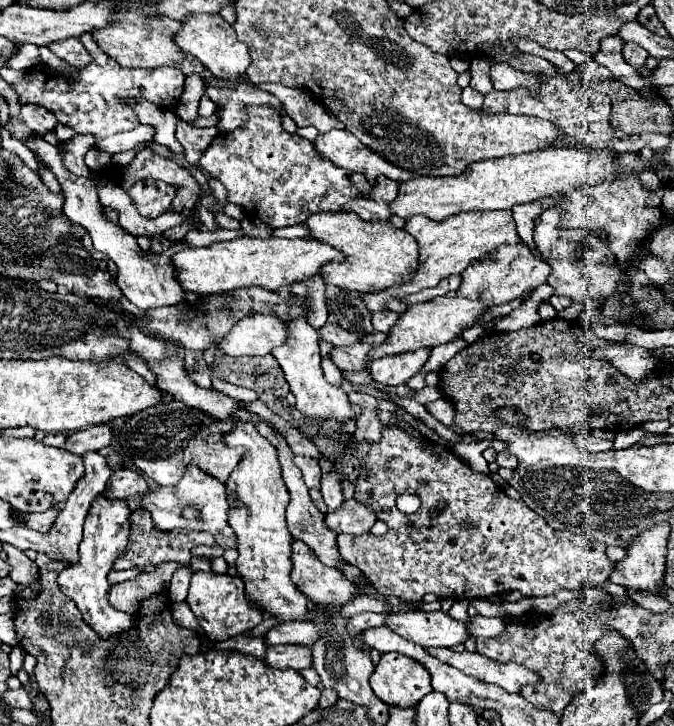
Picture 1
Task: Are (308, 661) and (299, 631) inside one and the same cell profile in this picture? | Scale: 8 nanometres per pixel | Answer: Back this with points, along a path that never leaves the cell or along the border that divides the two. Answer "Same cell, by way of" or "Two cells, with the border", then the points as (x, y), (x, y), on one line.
Two cells, with the border (269, 647), (290, 644), (312, 647)

